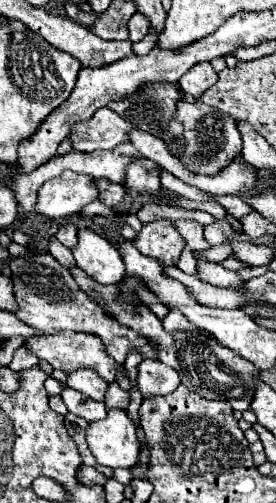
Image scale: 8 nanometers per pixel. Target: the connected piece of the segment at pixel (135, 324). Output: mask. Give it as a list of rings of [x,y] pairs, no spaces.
[[[76,268],[74,278],[80,286],[80,290],[84,290],[86,294],[96,292],[100,296],[100,302],[104,302],[108,306],[108,312],[124,326],[132,328],[134,332],[140,332],[140,336],[152,340],[152,344],[156,344],[156,352],[160,352],[158,360],[164,362],[166,366],[174,368],[180,374],[180,382],[190,388],[192,392],[208,398],[208,400],[228,400],[236,410],[244,412],[250,408],[252,396],[254,396],[254,376],[258,374],[258,370],[244,358],[240,358],[236,352],[232,352],[230,348],[224,348],[220,342],[216,342],[212,336],[208,336],[206,332],[194,330],[178,330],[178,332],[166,332],[162,328],[162,322],[148,310],[142,308],[140,312],[134,312],[132,308],[128,308],[128,304],[116,300],[116,286],[102,286],[98,282],[94,282],[92,278],[88,278],[80,268]]]

